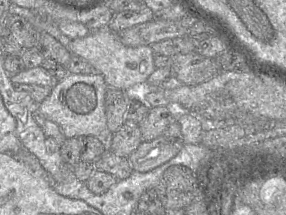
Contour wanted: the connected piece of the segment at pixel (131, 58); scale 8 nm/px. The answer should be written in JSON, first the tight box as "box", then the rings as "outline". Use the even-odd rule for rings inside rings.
{"box":[68,29,155,90],"outline":[[[110,29],[90,31],[83,37],[69,42],[68,49],[72,55],[77,55],[88,61],[96,73],[103,76],[109,88],[126,90],[135,84],[146,82],[149,75],[155,70],[155,53],[151,46],[128,47],[124,45],[118,35]]]}

